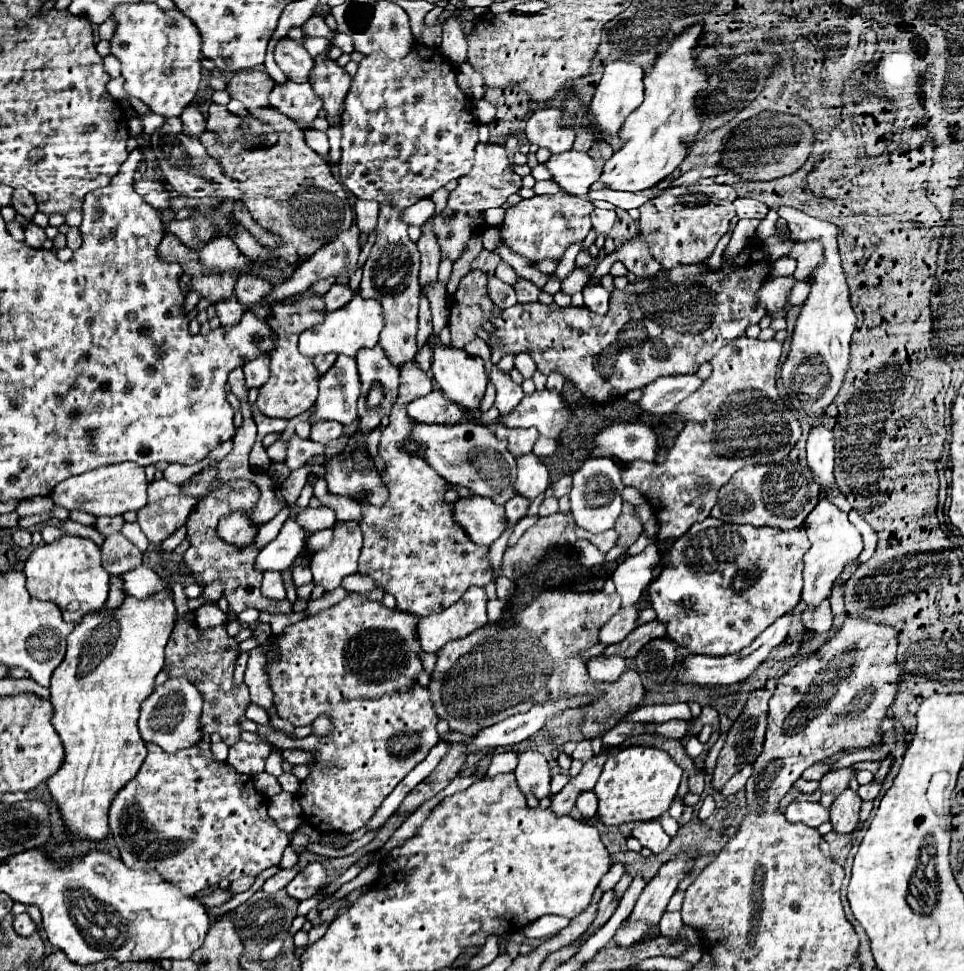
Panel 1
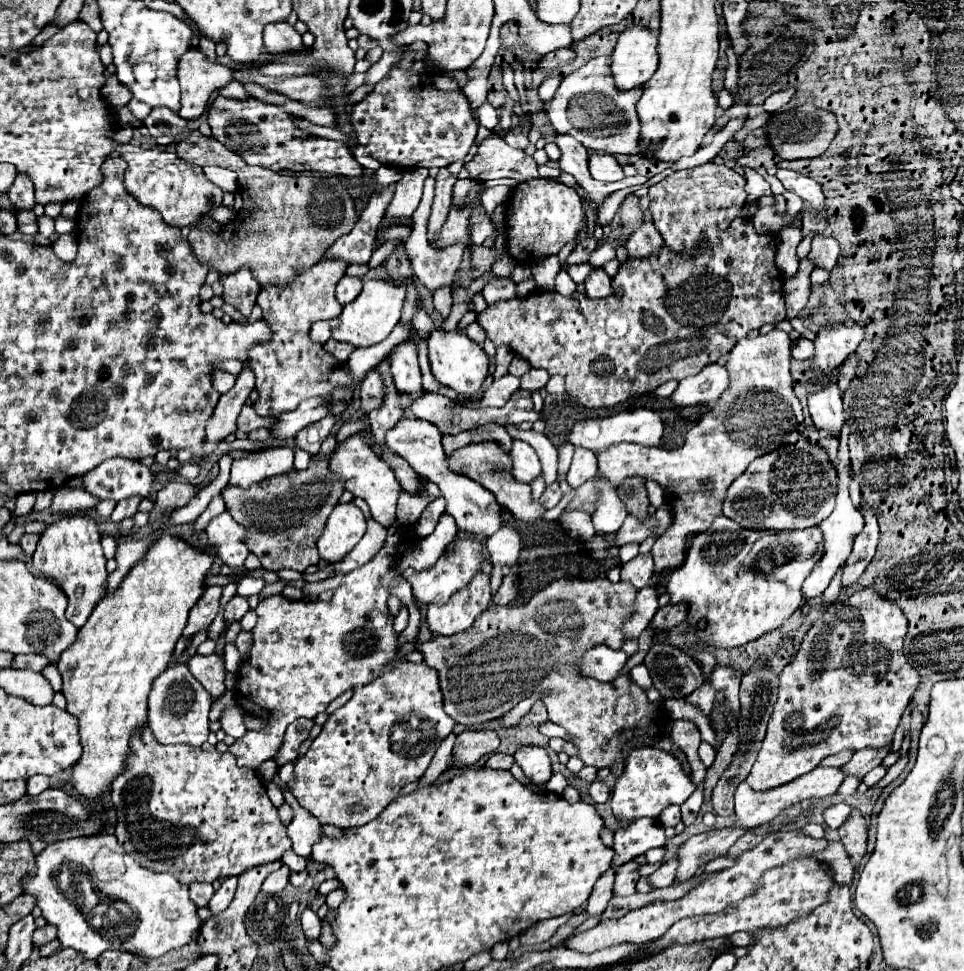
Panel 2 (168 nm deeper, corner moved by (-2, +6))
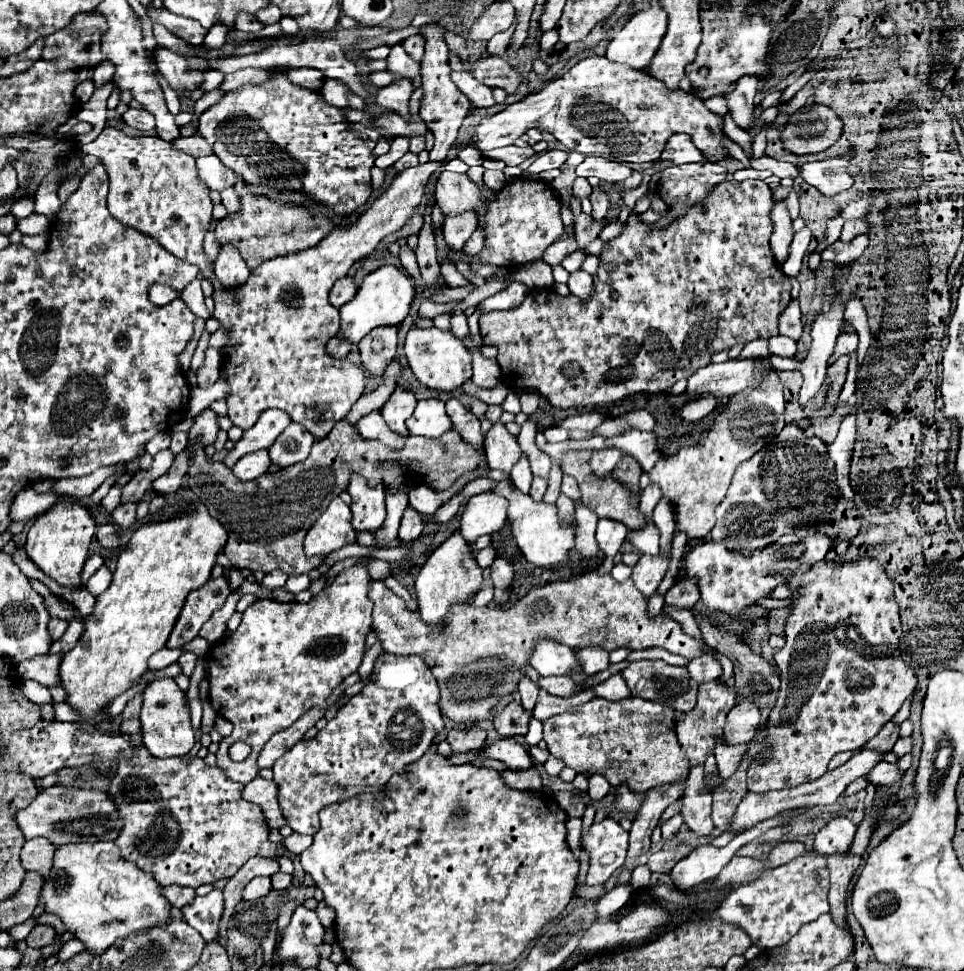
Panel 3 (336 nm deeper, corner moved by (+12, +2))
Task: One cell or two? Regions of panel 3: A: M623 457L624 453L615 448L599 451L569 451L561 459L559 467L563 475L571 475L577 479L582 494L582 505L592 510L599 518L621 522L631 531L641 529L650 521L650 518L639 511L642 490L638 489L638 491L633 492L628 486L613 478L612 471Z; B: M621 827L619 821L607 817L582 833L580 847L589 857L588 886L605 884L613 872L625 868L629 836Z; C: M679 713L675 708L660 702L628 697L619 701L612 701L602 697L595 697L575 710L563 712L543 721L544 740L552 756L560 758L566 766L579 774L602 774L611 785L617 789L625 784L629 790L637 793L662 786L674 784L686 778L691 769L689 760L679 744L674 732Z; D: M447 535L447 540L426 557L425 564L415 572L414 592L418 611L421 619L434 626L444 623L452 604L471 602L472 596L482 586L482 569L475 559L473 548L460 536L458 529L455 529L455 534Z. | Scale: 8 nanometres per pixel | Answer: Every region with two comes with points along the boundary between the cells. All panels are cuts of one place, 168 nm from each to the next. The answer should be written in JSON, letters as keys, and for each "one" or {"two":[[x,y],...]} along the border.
{"A":{"two":[[593,451],[589,457],[589,466],[592,471],[600,476],[611,474]]},"B":"one","C":"one","D":"one"}

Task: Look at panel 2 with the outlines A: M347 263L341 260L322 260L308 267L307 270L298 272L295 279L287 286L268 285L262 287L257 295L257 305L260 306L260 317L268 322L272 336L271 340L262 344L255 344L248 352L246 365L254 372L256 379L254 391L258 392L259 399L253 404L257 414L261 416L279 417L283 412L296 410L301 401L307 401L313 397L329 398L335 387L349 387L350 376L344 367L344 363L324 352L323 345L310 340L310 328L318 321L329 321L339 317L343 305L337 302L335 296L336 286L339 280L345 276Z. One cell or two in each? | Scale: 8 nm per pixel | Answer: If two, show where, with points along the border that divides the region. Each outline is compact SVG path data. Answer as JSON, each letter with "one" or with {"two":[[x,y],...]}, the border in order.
{"A":"one"}

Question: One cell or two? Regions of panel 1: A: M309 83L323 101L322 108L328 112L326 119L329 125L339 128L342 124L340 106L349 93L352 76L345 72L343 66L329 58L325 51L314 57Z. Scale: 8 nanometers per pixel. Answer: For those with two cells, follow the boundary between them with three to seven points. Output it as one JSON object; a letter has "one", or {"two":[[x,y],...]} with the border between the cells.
{"A":"one"}

